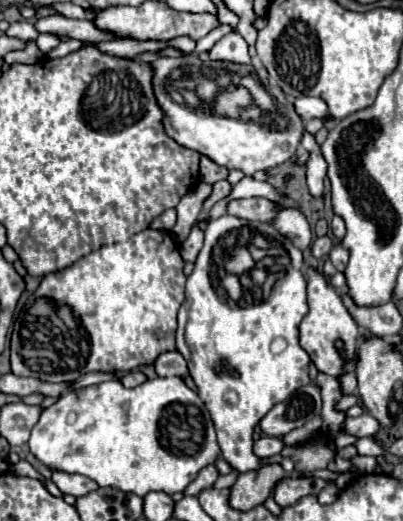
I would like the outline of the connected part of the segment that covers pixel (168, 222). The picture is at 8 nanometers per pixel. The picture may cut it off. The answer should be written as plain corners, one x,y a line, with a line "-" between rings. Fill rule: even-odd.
167,209
160,217
153,220
150,224
150,228
156,230
166,230
170,231
176,224
177,212
176,209

